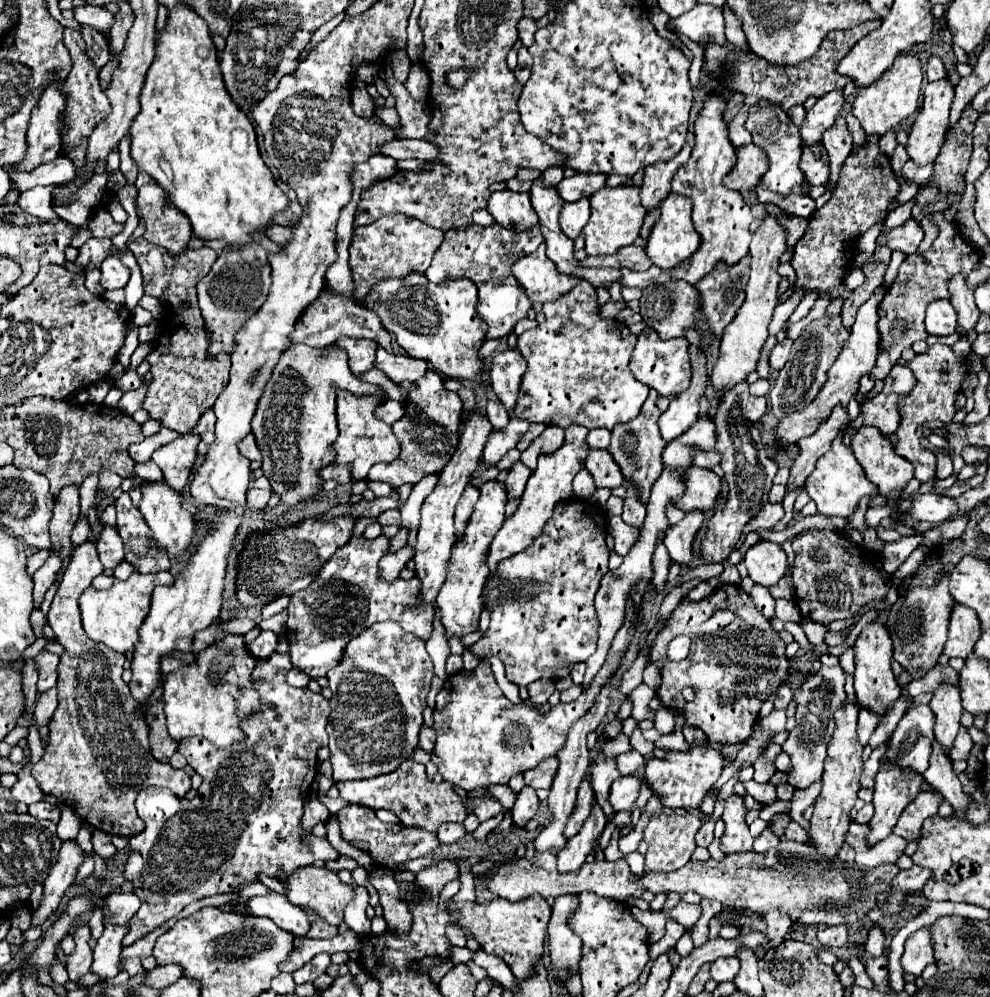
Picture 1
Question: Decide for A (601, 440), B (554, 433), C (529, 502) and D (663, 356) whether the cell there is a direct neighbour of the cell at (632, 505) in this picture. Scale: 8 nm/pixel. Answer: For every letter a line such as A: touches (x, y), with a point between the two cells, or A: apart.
A: apart
B: apart
C: apart
D: apart

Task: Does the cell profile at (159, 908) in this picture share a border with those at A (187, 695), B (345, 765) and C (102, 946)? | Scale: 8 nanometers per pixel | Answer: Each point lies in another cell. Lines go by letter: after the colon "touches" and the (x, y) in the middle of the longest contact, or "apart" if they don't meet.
A: touches (241, 721)
B: touches (327, 723)
C: touches (125, 935)

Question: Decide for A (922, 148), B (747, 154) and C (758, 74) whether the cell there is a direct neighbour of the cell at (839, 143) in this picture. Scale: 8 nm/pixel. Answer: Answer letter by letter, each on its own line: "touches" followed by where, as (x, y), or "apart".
A: apart
B: apart
C: apart

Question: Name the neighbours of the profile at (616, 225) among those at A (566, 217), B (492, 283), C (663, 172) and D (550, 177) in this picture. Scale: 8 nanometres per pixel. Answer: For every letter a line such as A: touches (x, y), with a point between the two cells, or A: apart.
A: touches (589, 215)
B: apart
C: touches (641, 201)
D: apart

